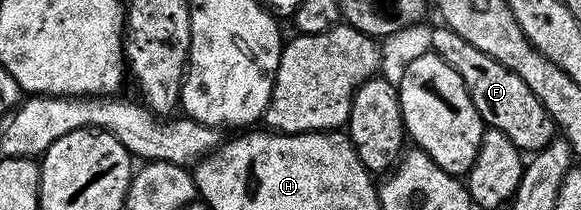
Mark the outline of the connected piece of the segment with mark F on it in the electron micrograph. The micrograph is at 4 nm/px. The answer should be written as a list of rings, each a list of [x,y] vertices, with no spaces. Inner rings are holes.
[[[440,28],[433,36],[431,49],[444,58],[446,64],[450,64],[454,72],[458,72],[458,76],[462,76],[470,100],[480,113],[480,119],[484,121],[485,127],[506,132],[506,136],[510,136],[512,143],[522,152],[544,150],[552,143],[558,127],[544,111],[538,96],[534,96],[534,92],[526,88],[526,80],[522,80],[522,76],[498,64],[498,60],[486,56],[486,52],[478,52],[474,44],[466,44],[462,36],[447,28]]]

